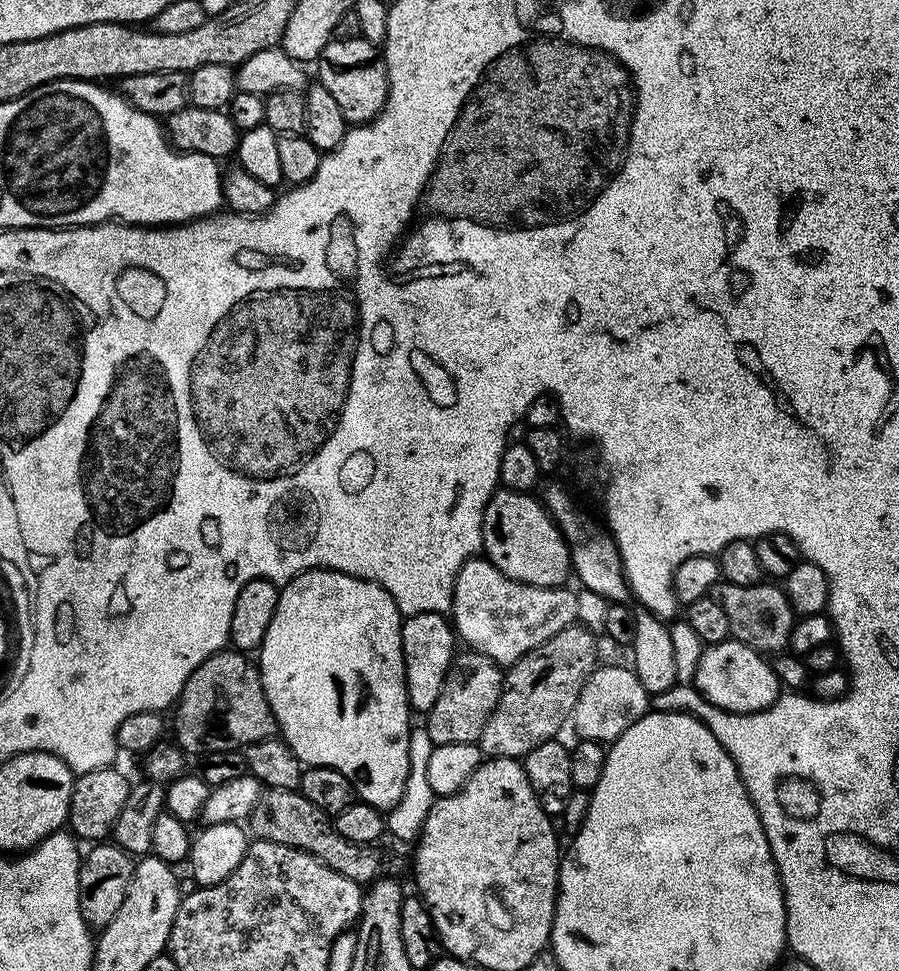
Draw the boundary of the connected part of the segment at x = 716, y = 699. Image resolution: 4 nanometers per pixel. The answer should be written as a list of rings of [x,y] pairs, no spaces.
[[[731,638],[705,647],[704,653],[698,658],[698,670],[696,671],[694,687],[710,703],[727,712],[764,712],[782,694],[780,679],[776,671],[772,669],[771,663],[755,648],[746,646],[740,640]]]

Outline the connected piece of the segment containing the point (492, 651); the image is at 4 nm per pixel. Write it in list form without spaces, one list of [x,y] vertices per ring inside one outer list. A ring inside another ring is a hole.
[[[473,558],[466,561],[456,575],[450,620],[454,625],[455,635],[463,643],[465,640],[468,643],[465,645],[471,651],[481,652],[494,658],[494,662],[498,665],[511,666],[520,661],[530,650],[542,646],[542,642],[554,638],[554,634],[577,623],[576,615],[580,612],[580,600],[570,589],[571,587],[568,586],[539,588],[523,584],[517,580],[506,578],[486,558]]]

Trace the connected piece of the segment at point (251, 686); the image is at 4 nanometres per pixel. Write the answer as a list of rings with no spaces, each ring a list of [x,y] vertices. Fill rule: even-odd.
[[[221,650],[214,653],[210,658],[206,658],[206,662],[202,662],[202,666],[198,666],[198,670],[194,670],[194,674],[190,674],[190,678],[186,678],[186,686],[182,686],[180,698],[174,705],[175,712],[174,740],[188,754],[242,750],[254,742],[273,739],[278,732],[276,716],[272,713],[272,707],[266,698],[266,690],[257,661],[235,650]]]

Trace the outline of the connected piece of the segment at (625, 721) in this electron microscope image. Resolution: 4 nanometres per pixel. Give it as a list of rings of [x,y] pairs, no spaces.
[[[597,667],[595,672],[590,674],[586,686],[582,686],[582,694],[578,694],[578,702],[572,711],[571,727],[576,727],[576,736],[581,740],[599,740],[601,742],[611,742],[617,740],[634,722],[638,722],[650,708],[650,692],[646,689],[645,681],[636,677],[635,671],[628,668],[604,668]]]

